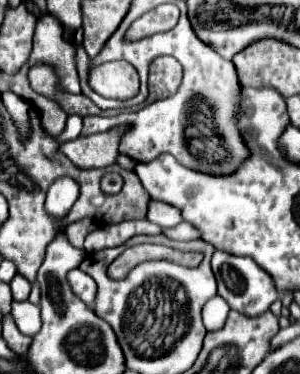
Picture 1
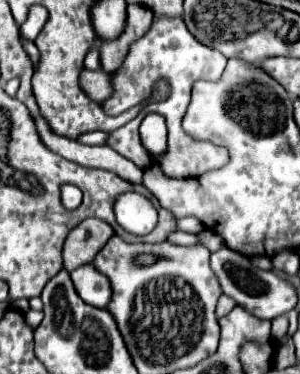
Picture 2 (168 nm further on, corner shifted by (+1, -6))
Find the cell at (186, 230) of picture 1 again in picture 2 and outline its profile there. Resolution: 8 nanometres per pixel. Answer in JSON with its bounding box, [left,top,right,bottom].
[198,231,224,251]

